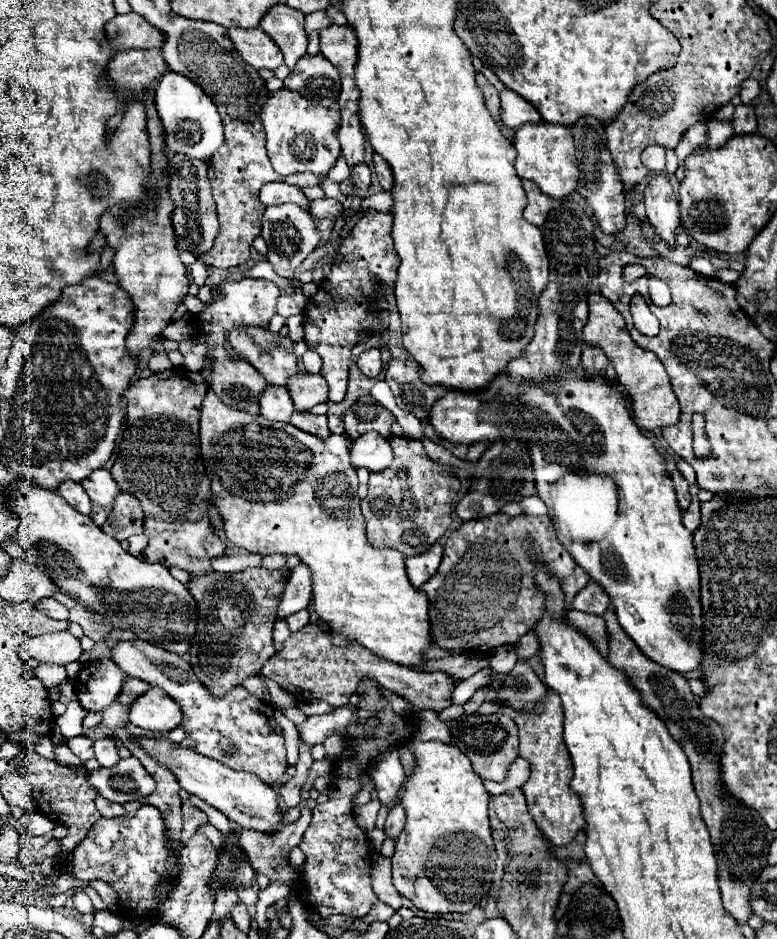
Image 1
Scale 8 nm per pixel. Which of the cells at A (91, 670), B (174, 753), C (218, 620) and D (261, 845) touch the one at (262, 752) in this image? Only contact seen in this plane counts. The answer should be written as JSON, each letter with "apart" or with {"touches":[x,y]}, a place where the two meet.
{"A":{"touches":[119,666]},"B":{"touches":[230,767]},"C":{"touches":[206,685]},"D":"apart"}

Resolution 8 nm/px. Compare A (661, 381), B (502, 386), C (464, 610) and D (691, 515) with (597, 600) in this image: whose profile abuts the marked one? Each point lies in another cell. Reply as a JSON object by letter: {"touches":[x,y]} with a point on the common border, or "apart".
{"A":"apart","B":{"touches":[603,590]},"C":{"touches":[577,592]},"D":"apart"}

